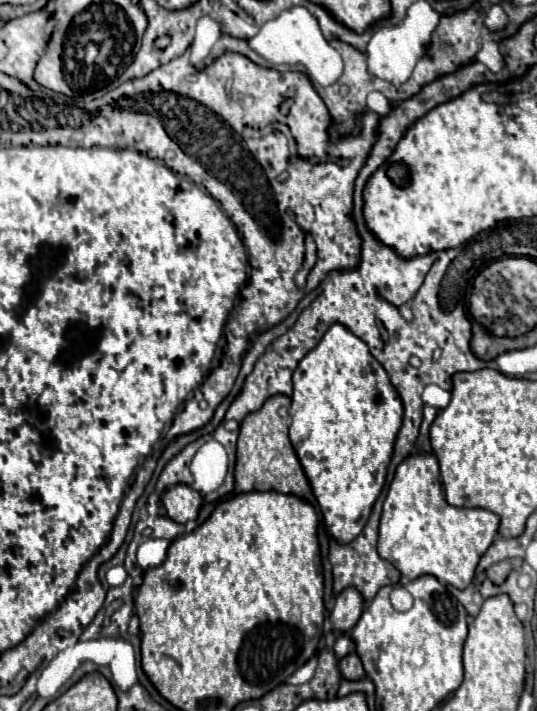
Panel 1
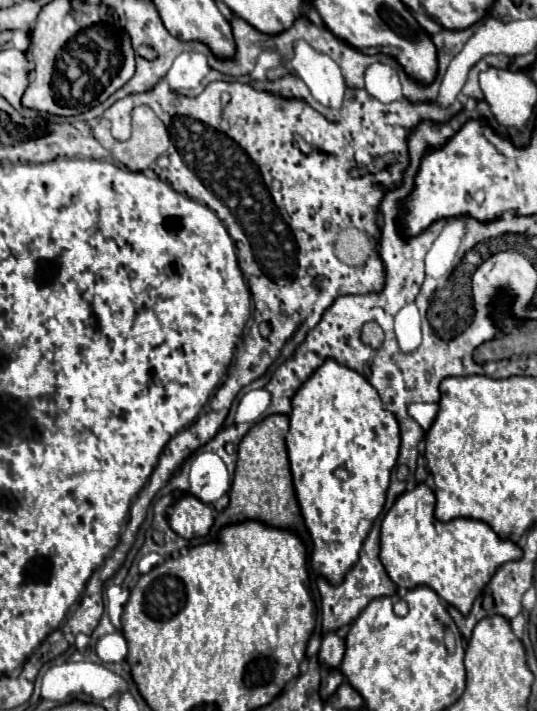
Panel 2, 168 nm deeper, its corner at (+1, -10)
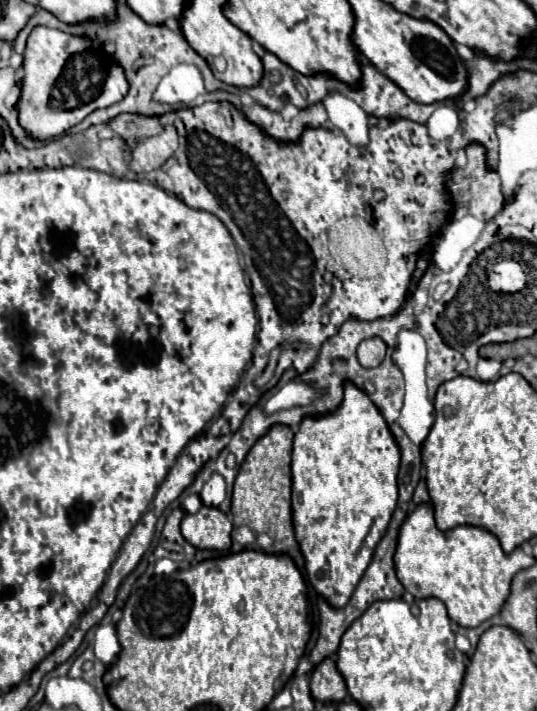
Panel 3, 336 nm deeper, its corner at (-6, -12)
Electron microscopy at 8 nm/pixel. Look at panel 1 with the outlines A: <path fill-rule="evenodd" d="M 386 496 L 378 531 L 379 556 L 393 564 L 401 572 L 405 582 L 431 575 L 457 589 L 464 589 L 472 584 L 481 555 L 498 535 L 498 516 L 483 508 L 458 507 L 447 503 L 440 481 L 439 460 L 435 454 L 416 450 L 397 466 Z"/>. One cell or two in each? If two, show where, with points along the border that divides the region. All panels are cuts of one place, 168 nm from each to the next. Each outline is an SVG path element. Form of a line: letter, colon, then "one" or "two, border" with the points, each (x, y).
A: one

